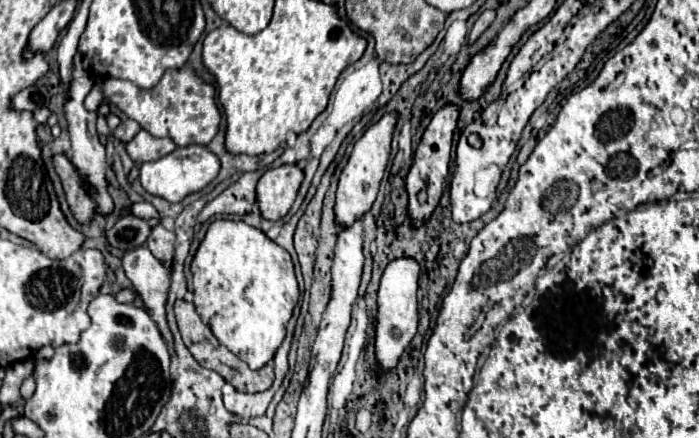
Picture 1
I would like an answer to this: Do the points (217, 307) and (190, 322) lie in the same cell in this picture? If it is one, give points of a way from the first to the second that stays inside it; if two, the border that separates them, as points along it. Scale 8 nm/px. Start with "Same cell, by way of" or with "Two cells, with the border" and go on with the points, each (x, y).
Two cells, with the border (193, 302), (202, 322), (212, 330), (212, 334), (218, 339), (218, 342), (226, 346), (242, 362), (248, 364), (252, 370), (259, 370), (272, 362)

